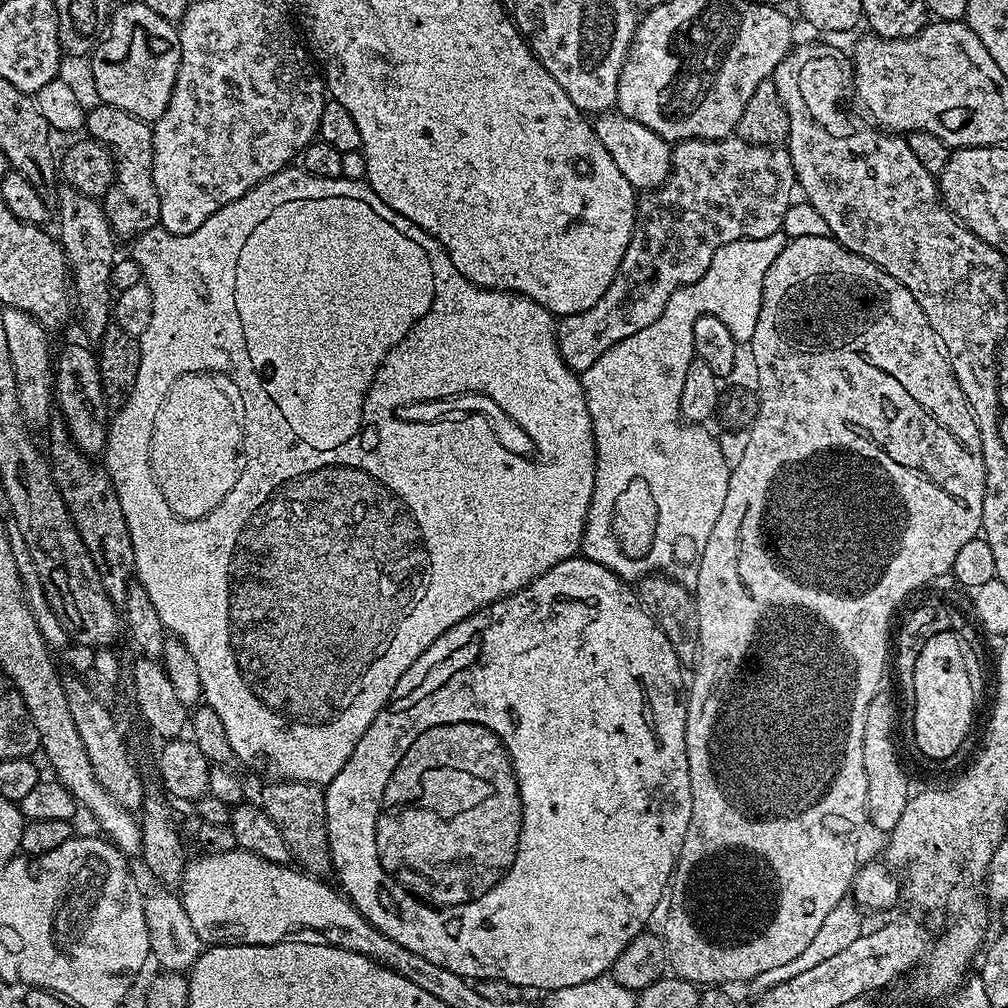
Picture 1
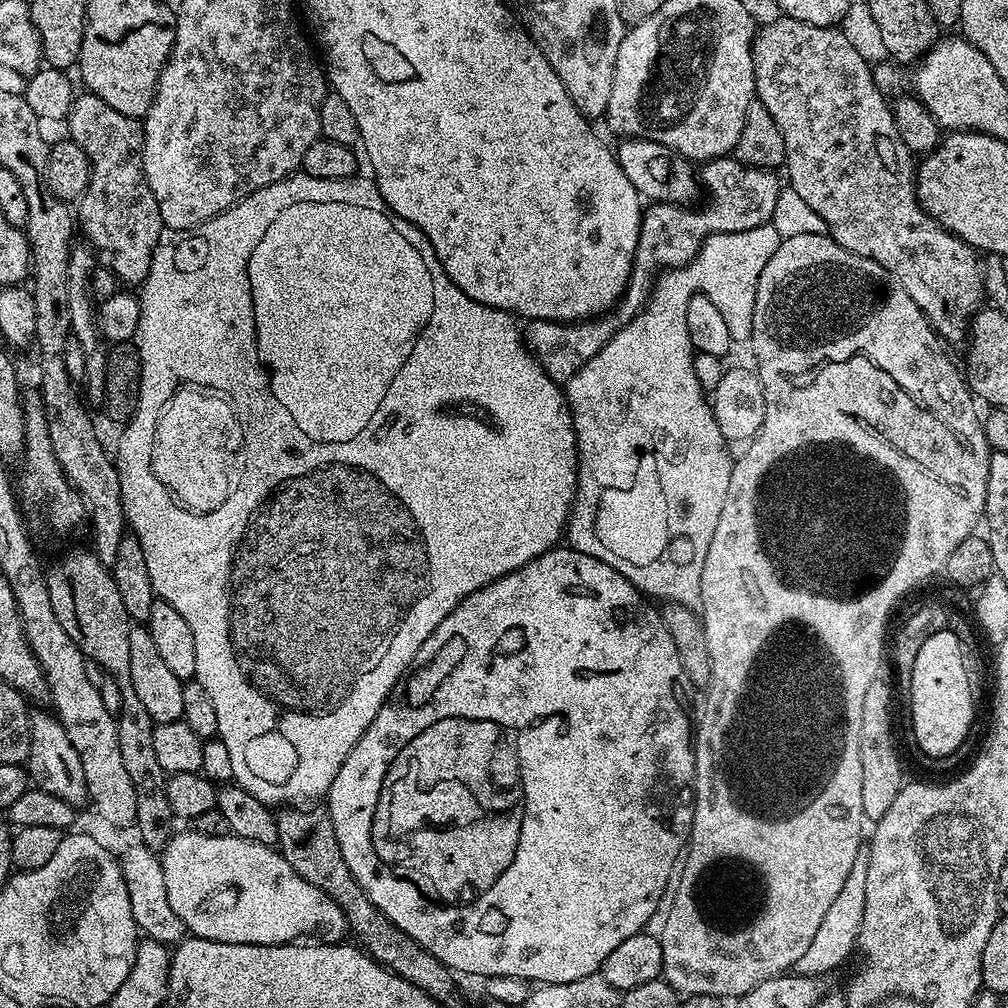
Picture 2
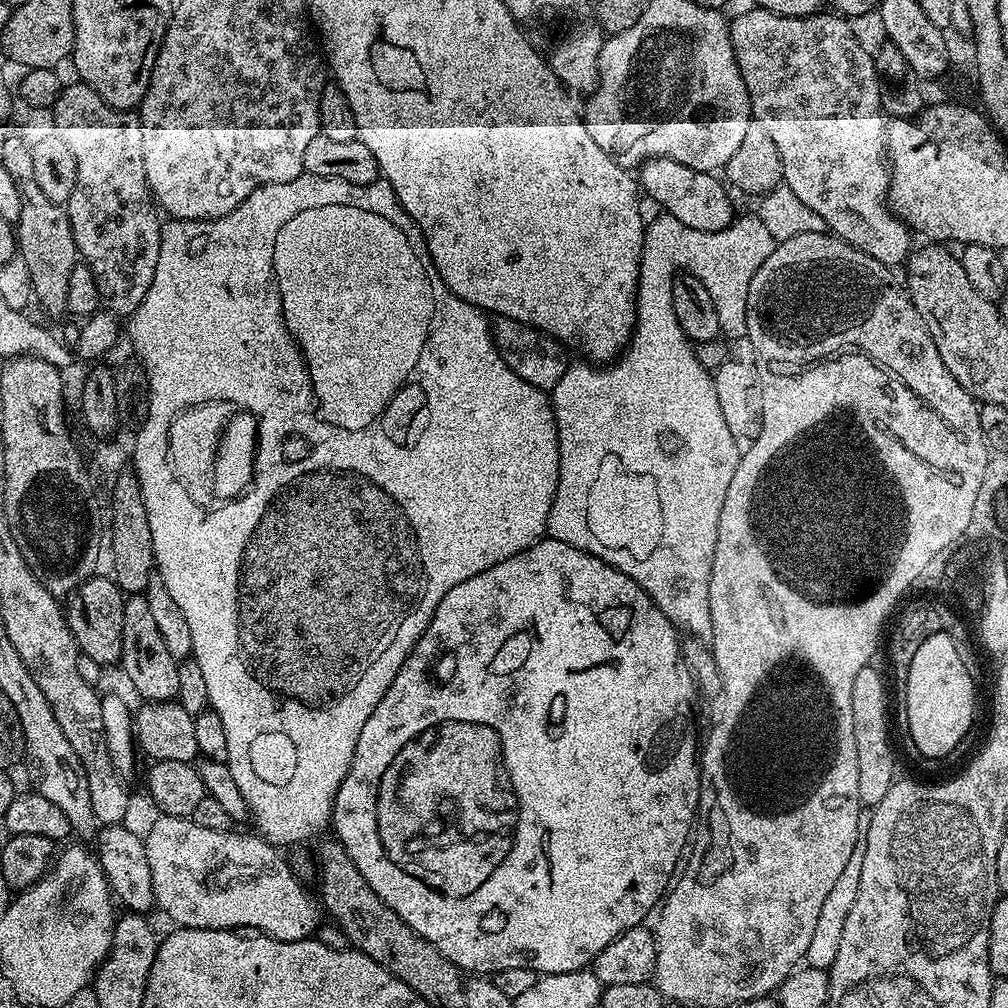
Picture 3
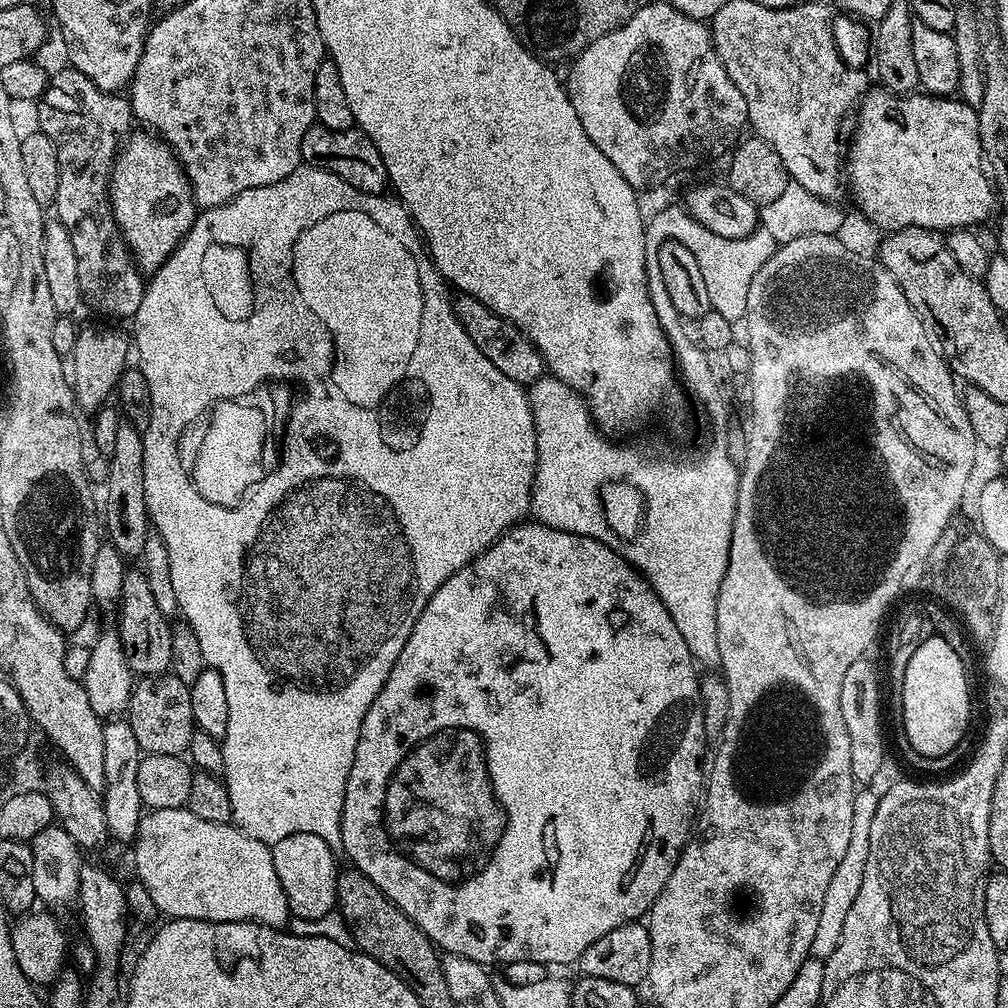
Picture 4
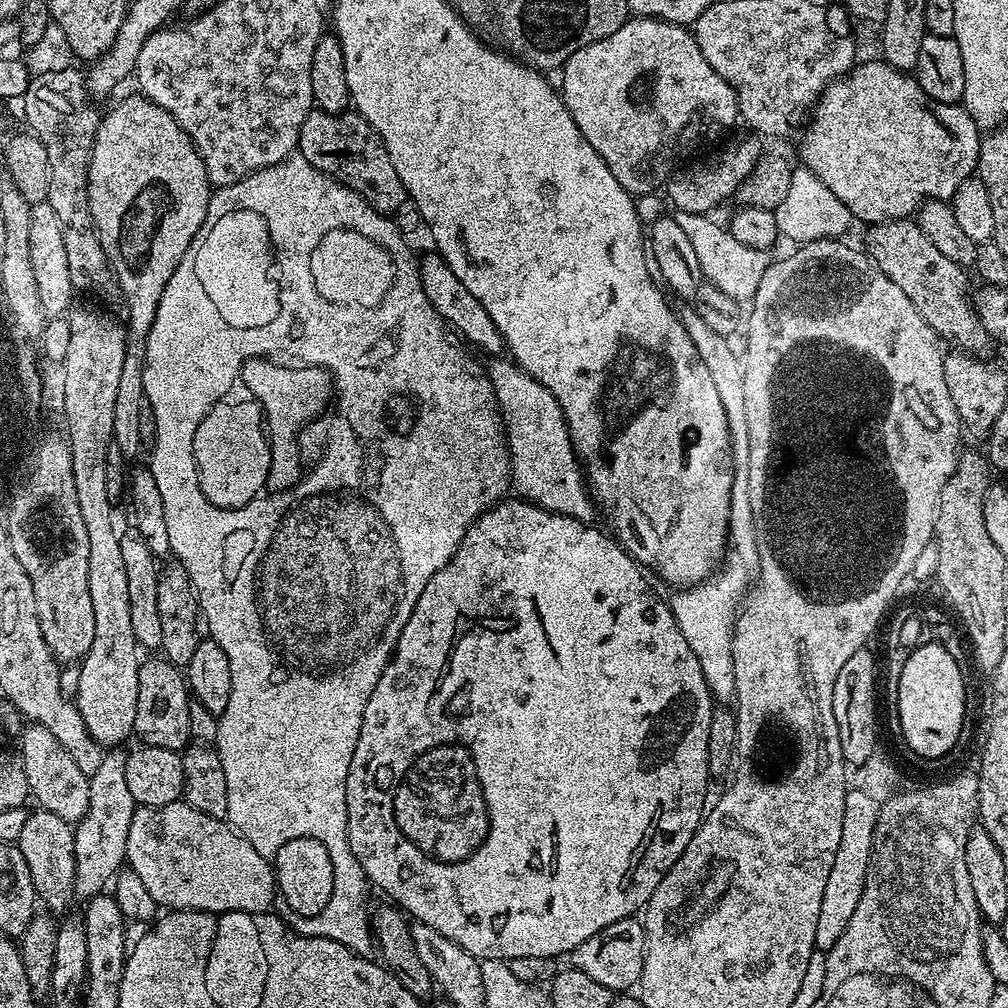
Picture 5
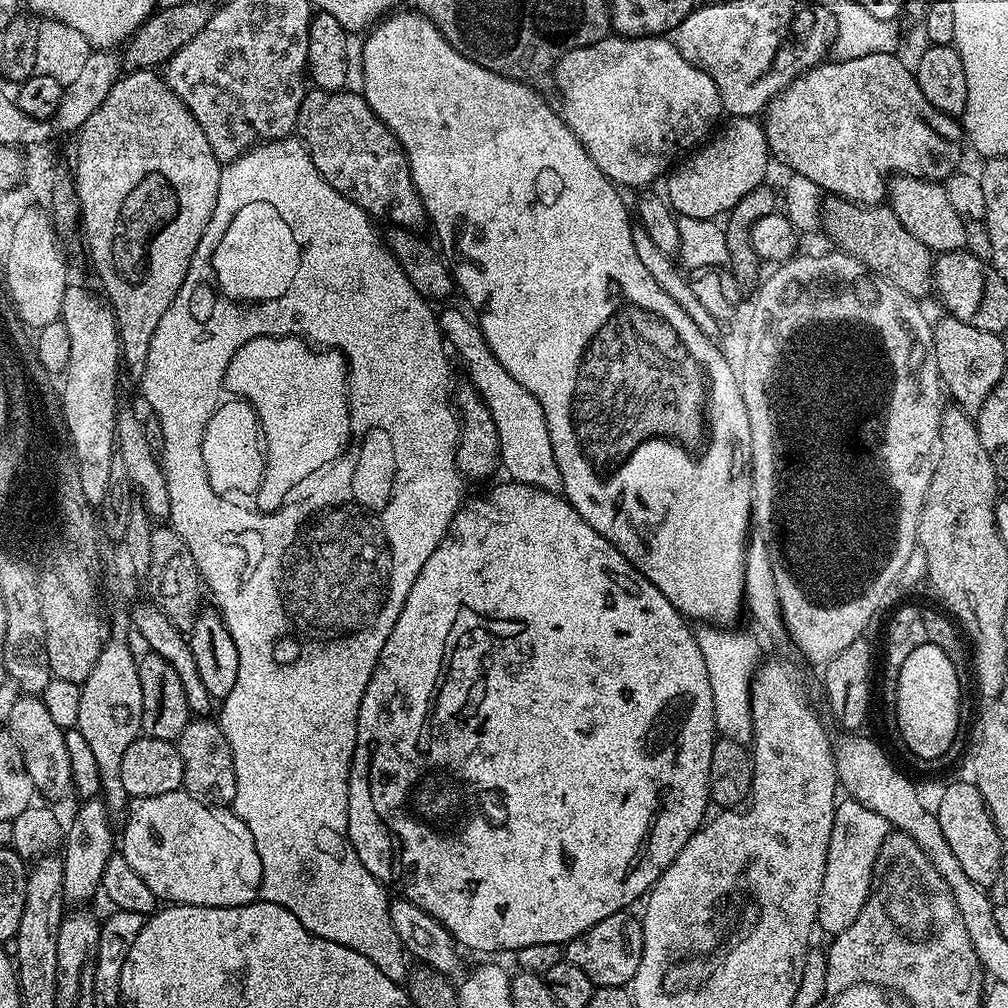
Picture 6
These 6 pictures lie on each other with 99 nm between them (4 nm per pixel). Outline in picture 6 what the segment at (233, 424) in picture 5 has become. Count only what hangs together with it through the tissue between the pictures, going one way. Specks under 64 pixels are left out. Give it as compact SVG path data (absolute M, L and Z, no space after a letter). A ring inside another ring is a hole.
M228 398L217 405L204 431L203 462L211 488L218 493L242 492L250 496L260 488L266 463L262 433L256 412L244 400Z

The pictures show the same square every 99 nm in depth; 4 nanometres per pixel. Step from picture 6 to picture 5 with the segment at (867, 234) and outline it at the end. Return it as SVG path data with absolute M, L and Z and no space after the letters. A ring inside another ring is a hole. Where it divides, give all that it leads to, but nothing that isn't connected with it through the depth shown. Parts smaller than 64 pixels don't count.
M915 219L887 220L871 225L868 231L867 259L878 266L894 286L902 289L902 294L914 302L918 314L935 330L941 341L952 343L953 349L969 354L984 354L990 345L988 331L982 326L972 305L973 297L964 291L968 288L965 269L959 268L950 258L944 257L934 247L934 242L922 234Z

